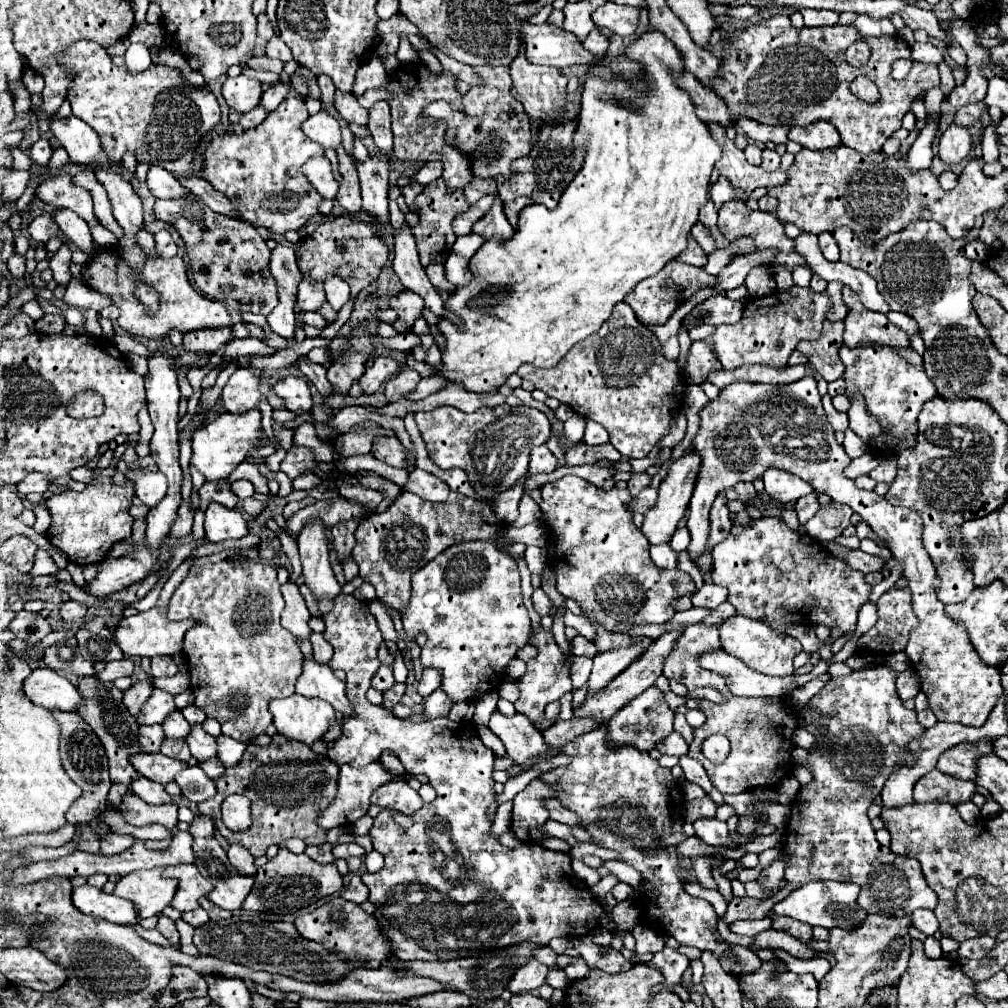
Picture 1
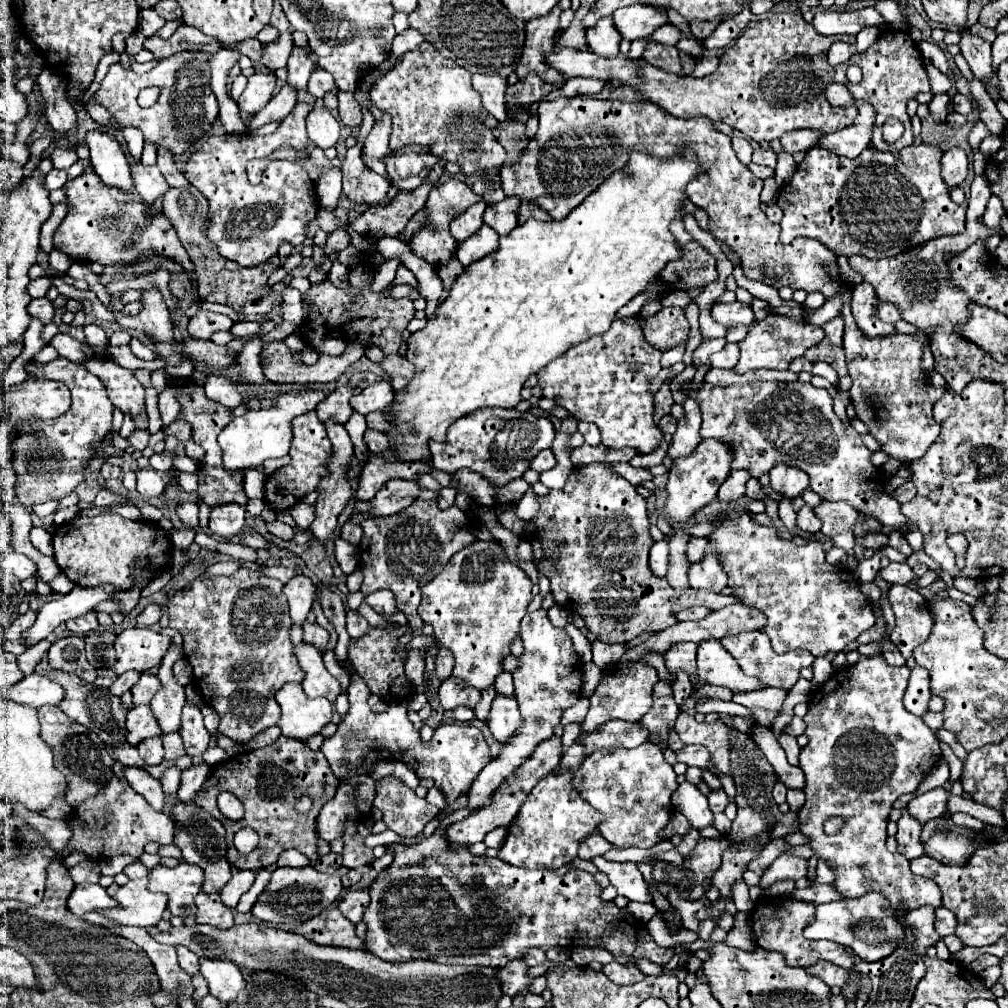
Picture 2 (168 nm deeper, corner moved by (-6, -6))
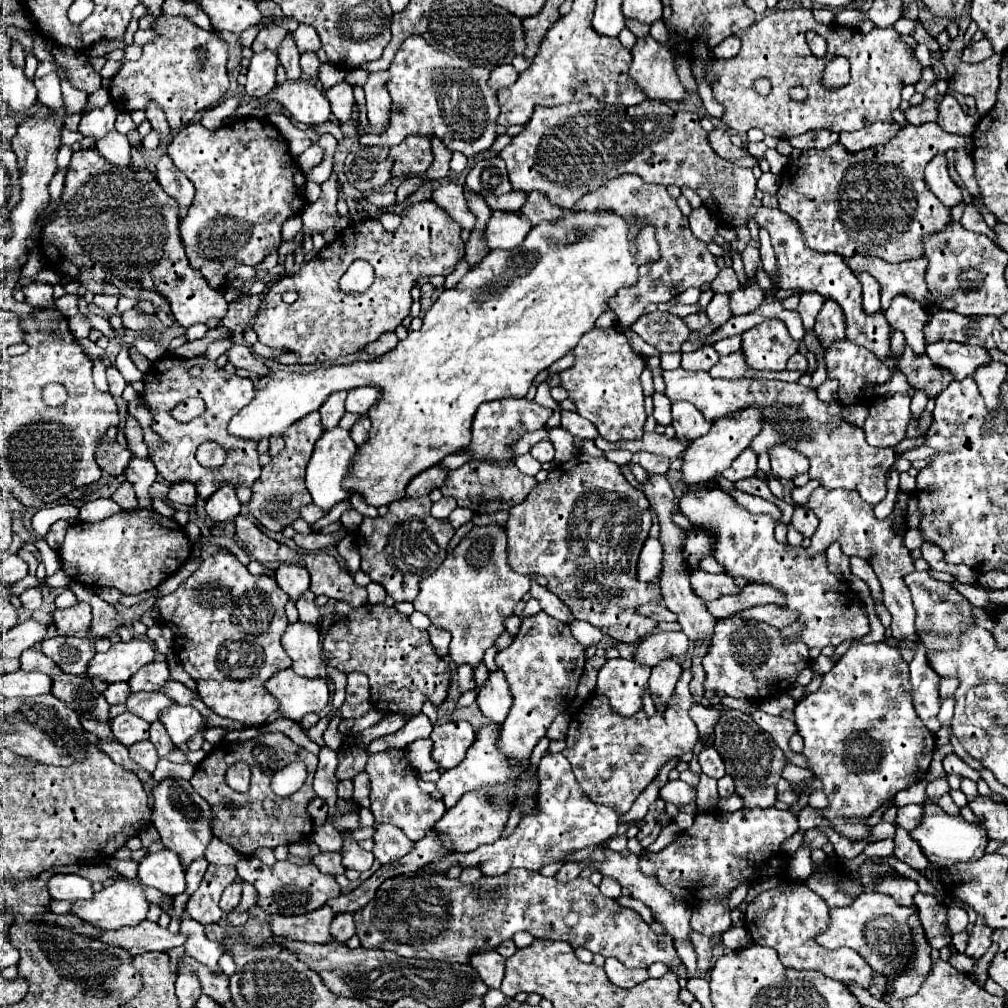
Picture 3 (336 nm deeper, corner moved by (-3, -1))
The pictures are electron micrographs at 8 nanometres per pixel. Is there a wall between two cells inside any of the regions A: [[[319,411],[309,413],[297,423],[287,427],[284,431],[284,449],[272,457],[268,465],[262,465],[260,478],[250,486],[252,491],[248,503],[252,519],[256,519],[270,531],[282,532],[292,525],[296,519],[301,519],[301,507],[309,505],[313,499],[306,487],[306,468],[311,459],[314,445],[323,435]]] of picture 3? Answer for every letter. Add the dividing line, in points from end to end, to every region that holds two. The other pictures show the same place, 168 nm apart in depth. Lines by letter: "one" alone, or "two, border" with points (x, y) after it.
A: one

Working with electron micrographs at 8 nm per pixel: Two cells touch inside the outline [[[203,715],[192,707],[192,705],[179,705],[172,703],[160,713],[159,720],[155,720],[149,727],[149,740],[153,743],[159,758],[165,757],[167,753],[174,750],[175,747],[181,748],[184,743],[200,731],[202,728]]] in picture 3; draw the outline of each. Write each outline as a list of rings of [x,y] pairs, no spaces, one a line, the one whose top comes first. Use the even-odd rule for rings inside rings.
[[[174,702],[159,715],[159,721],[166,728],[170,740],[179,748],[200,731],[202,718],[203,715],[192,705],[179,705]]]
[[[155,720],[149,727],[149,740],[153,743],[159,758],[165,757],[167,753],[174,750],[175,745],[167,735],[166,728],[162,726],[162,722]]]

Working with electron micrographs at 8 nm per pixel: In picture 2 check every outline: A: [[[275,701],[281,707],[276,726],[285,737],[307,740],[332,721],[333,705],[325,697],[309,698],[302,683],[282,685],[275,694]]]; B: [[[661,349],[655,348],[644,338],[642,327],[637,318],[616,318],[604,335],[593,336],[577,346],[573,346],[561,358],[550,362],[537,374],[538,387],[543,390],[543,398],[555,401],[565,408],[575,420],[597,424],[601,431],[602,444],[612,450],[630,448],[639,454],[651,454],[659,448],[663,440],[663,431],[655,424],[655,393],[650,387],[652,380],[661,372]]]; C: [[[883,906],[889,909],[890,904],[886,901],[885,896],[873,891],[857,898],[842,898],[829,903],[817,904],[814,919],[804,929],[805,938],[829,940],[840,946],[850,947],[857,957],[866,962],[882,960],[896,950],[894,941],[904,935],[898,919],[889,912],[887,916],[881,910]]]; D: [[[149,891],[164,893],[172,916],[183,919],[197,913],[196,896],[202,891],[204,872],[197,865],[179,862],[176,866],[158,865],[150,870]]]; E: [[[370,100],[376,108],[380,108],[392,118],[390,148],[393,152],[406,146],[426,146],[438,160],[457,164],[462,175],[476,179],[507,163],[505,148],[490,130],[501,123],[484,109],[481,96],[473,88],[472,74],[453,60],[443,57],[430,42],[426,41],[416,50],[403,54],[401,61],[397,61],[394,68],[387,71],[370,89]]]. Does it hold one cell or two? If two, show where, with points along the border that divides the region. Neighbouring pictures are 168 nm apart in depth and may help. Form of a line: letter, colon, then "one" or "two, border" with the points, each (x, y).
A: one
B: one
C: one
D: one
E: one

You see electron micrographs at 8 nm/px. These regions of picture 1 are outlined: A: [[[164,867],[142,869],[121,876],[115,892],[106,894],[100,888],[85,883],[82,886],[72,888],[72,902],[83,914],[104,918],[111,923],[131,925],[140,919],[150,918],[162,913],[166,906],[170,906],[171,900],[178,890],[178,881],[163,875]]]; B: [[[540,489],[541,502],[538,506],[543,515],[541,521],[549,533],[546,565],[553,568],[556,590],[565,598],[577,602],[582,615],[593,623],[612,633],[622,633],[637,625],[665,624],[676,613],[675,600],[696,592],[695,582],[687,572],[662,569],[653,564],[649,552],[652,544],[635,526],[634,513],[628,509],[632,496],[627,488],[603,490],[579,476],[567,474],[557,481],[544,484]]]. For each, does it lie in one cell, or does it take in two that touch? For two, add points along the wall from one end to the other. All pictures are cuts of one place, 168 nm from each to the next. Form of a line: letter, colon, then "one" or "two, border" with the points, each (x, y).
A: two, border (112, 894), (114, 893), (131, 901), (137, 908), (139, 919)
B: one

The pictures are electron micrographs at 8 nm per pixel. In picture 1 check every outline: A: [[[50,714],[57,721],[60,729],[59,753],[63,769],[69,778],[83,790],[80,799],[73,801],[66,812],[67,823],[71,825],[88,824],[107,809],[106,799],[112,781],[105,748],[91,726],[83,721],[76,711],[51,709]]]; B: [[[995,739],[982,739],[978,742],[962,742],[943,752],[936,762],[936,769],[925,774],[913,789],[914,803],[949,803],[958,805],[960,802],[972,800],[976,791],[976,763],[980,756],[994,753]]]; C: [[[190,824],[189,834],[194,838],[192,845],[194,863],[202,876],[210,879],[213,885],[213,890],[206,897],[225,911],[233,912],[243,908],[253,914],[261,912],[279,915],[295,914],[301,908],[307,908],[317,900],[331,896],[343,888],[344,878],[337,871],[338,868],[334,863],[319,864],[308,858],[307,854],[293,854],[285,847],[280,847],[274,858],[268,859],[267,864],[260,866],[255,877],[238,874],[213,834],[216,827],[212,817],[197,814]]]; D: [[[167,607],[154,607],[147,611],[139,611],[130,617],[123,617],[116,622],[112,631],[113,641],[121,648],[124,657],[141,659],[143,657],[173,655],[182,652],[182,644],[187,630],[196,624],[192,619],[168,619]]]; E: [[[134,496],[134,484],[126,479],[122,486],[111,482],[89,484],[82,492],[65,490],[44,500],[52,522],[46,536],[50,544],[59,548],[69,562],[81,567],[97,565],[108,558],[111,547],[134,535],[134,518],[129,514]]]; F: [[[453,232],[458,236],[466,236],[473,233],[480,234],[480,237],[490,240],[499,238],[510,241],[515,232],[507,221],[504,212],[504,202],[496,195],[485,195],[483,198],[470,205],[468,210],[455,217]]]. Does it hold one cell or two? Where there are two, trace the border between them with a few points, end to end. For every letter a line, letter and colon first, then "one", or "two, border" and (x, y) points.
A: one
B: two, border (936, 769), (955, 777), (969, 779), (975, 783)
C: two, border (254, 877), (248, 894), (242, 901), (242, 907)
D: one
E: one
F: two, border (496, 196), (489, 209), (471, 227), (472, 230)

